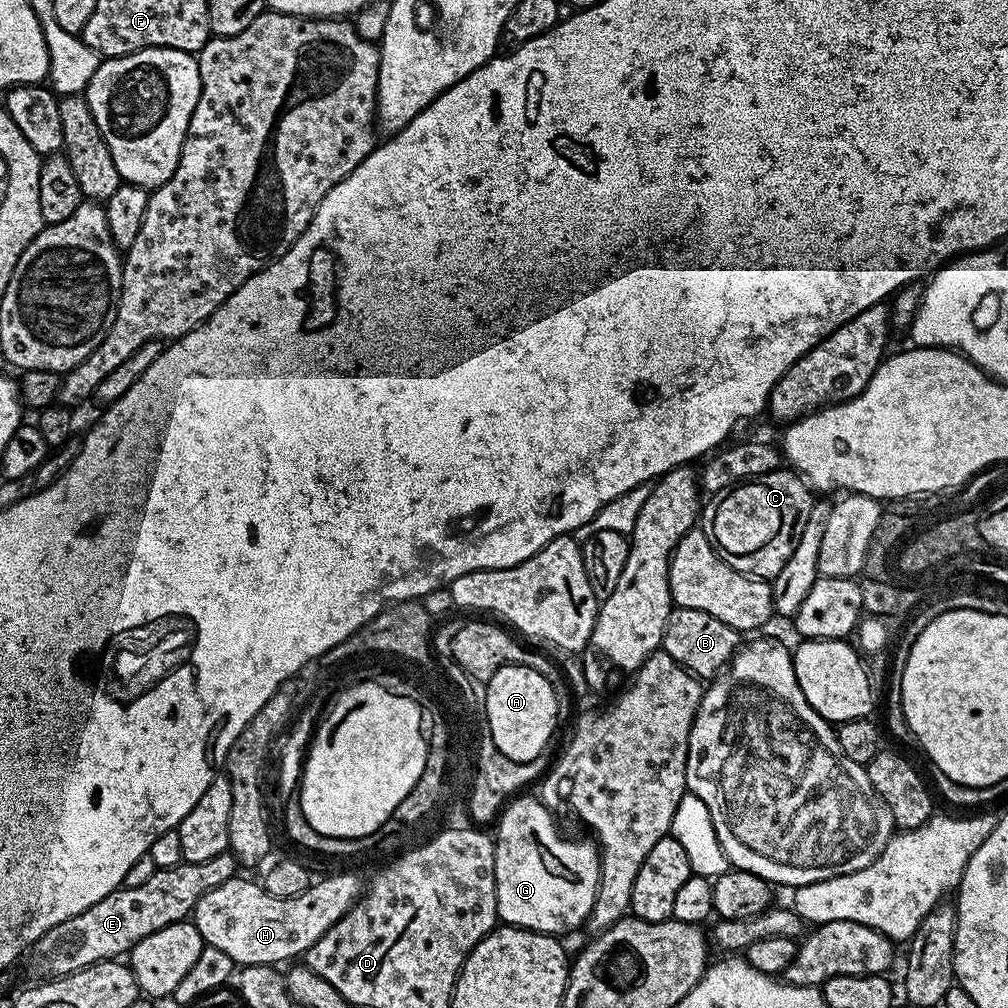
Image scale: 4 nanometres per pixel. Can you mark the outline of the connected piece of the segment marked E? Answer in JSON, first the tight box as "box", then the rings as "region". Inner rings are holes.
{"box":[30,852,237,978],"region":[[[231,852],[214,854],[207,862],[197,864],[178,863],[169,868],[157,868],[142,886],[119,887],[115,892],[106,894],[102,902],[94,902],[82,914],[58,922],[42,938],[38,938],[30,949],[32,964],[41,972],[41,977],[55,978],[68,976],[79,968],[89,968],[100,960],[114,960],[131,953],[132,947],[150,934],[166,926],[176,924],[179,920],[188,920],[196,908],[198,898],[214,886],[237,875],[236,857]]]}

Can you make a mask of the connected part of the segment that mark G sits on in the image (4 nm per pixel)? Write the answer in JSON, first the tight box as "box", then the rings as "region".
{"box":[495,794,600,934],"region":[[[528,794],[517,795],[499,813],[495,825],[496,915],[513,928],[549,934],[572,932],[592,912],[600,881],[600,853],[591,839],[563,840],[548,813],[549,805],[524,795]]]}

